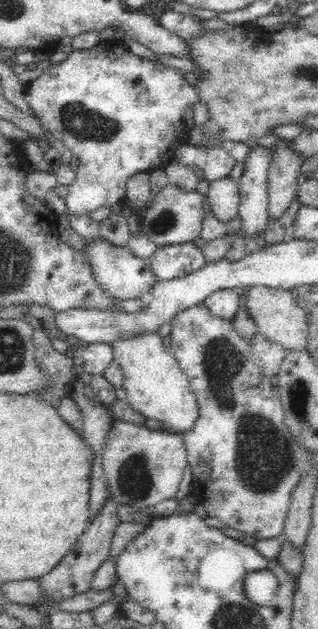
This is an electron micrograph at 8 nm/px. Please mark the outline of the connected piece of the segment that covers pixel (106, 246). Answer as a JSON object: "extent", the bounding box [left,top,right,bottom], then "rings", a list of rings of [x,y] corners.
{"extent":[85,239,155,300],"rings":[[[87,239],[85,241],[86,259],[93,267],[93,277],[103,292],[111,298],[122,300],[139,300],[148,291],[153,292],[155,274],[152,272],[149,263],[145,263],[139,256],[135,256],[129,247],[119,246],[105,239]]]}

